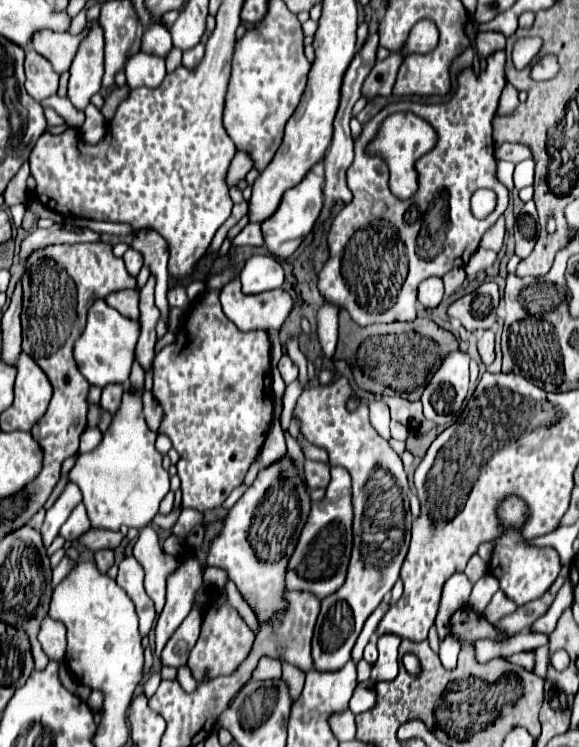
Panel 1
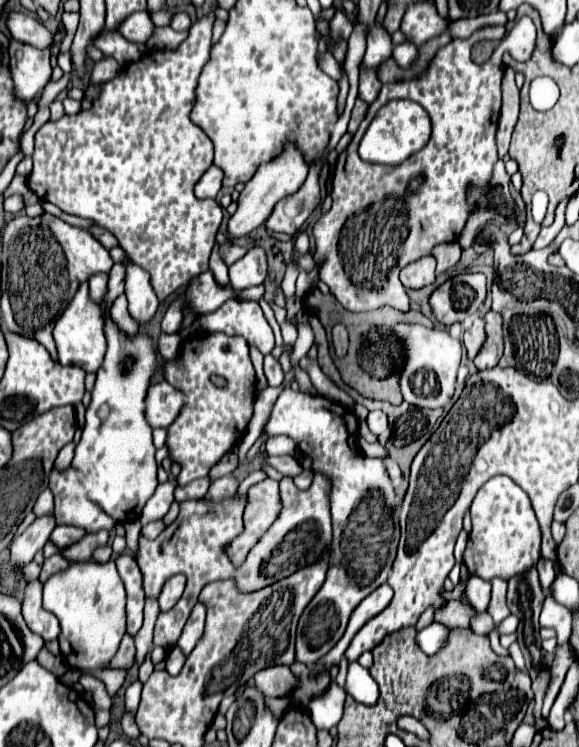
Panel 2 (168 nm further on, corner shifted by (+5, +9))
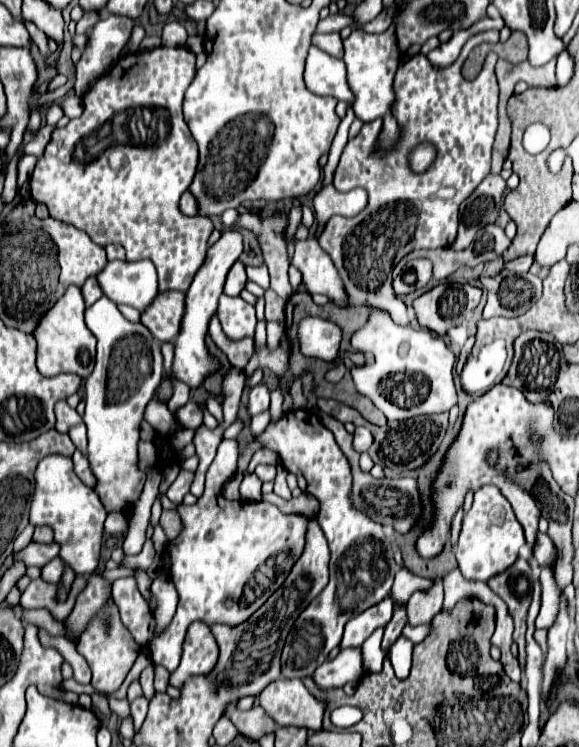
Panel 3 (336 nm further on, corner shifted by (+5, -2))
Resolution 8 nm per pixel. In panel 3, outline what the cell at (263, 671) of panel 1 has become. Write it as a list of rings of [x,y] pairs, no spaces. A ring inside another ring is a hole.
[[[277,679],[261,695],[259,703],[281,727],[307,727],[319,731],[323,724],[323,701],[317,701],[299,679]]]

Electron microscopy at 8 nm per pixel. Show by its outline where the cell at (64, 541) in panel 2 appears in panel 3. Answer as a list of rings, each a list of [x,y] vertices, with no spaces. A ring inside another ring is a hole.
[[[31,541],[25,549],[21,551],[15,551],[13,553],[13,561],[21,561],[25,567],[43,567],[45,563],[49,563],[53,557],[59,555],[59,547],[57,543],[49,543],[49,545],[43,545],[43,543],[35,543]]]

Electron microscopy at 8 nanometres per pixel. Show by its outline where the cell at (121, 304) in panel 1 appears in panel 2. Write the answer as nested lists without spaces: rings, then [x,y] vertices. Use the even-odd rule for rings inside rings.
[[[97,274],[97,276],[91,276],[91,278],[89,278],[89,292],[91,292],[91,300],[95,300],[97,304],[105,302],[107,282],[109,282],[109,276],[107,276],[107,274]]]

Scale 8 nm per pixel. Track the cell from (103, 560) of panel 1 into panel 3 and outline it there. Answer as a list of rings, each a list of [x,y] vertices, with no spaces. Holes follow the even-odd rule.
[[[61,557],[51,559],[51,563],[41,567],[41,579],[45,583],[57,583],[57,579],[61,577],[61,567],[63,567],[63,559]]]

